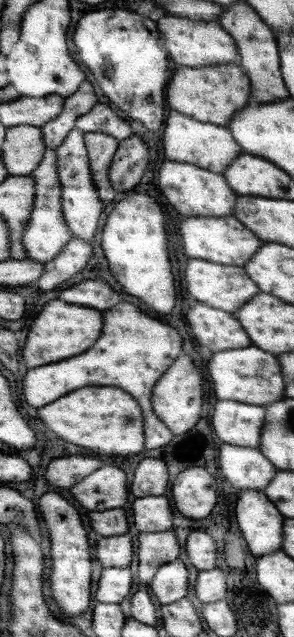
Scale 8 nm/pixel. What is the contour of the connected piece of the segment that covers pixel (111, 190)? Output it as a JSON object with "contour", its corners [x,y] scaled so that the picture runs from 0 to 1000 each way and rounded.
{"contour":[[[286,209],[293,237],[306,250],[306,272],[330,294],[337,312],[361,322],[391,311],[391,295],[378,292],[371,267],[388,242],[398,239],[401,218],[344,209]]]}

